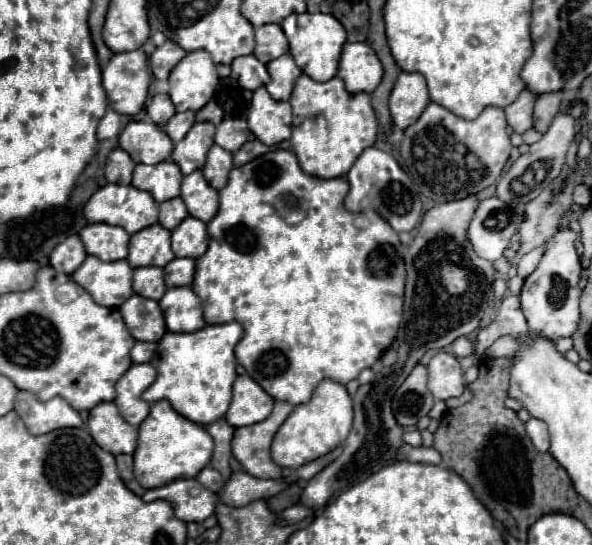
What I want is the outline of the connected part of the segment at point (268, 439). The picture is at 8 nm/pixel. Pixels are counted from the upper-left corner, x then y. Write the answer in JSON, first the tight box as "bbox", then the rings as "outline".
{"bbox":[231,402,291,478],"outline":[[[275,402],[271,416],[263,422],[235,428],[231,450],[247,474],[255,478],[281,478],[281,468],[271,460],[269,450],[275,432],[291,410],[289,402]]]}

